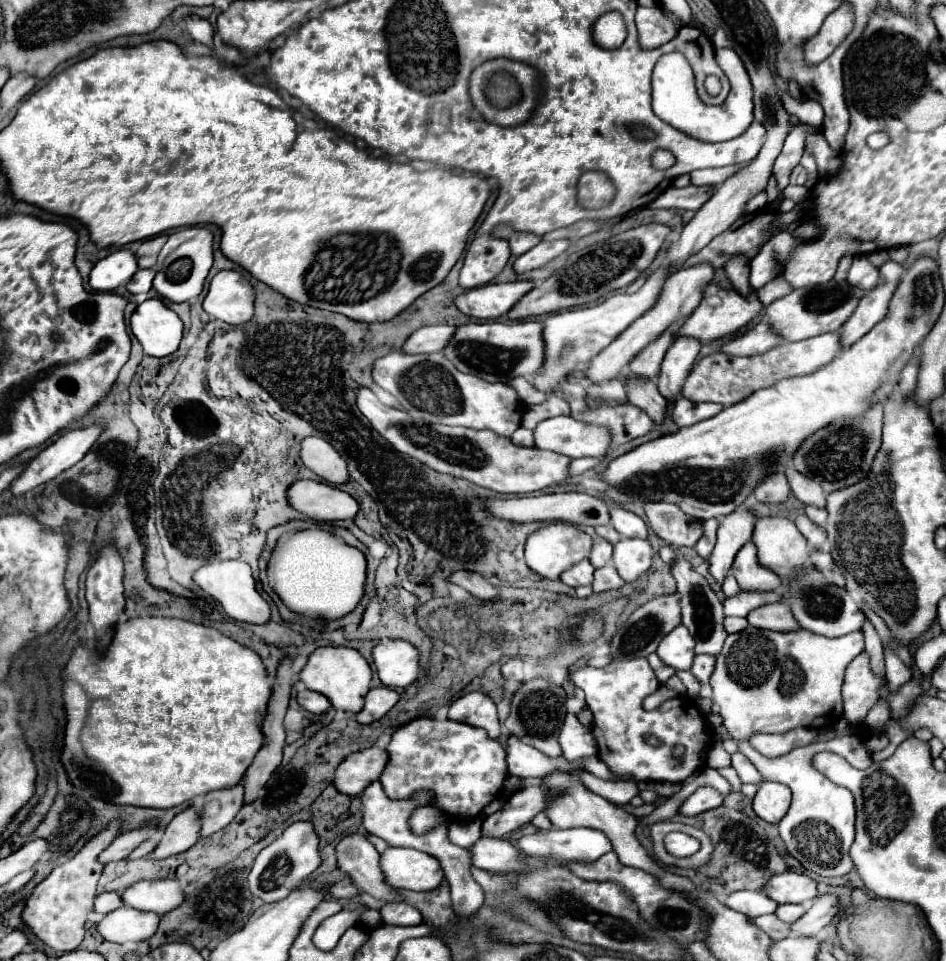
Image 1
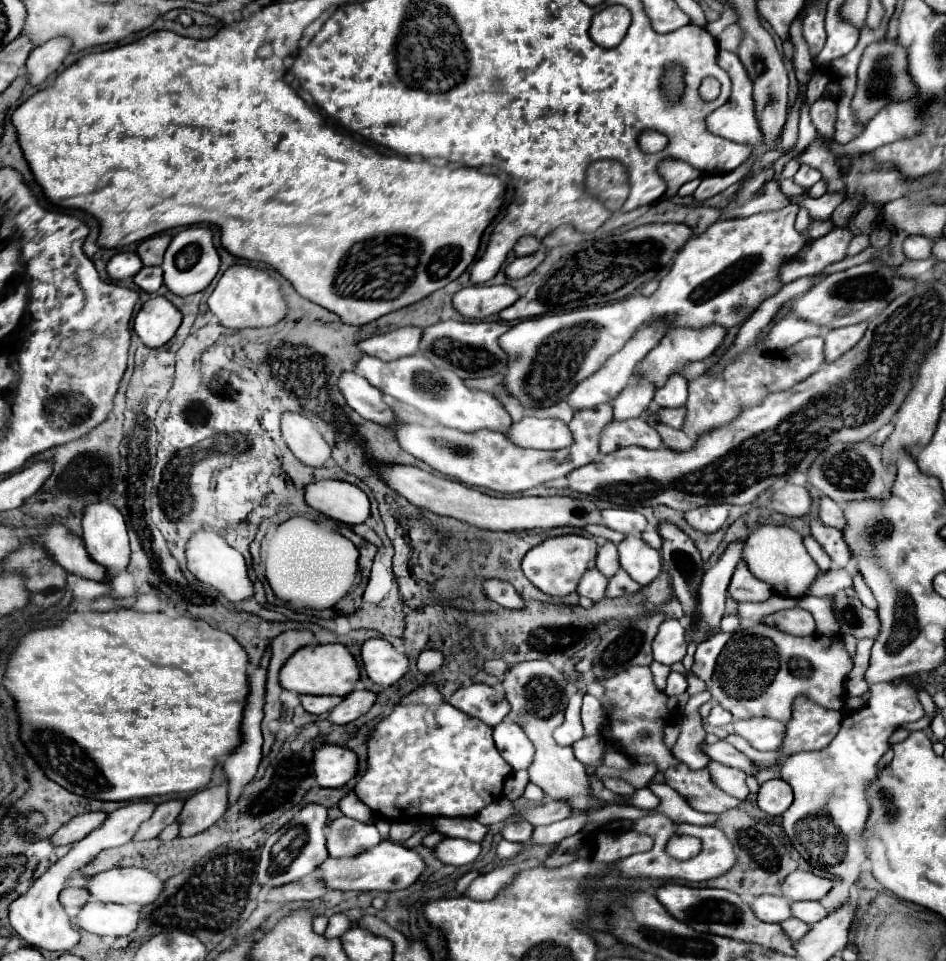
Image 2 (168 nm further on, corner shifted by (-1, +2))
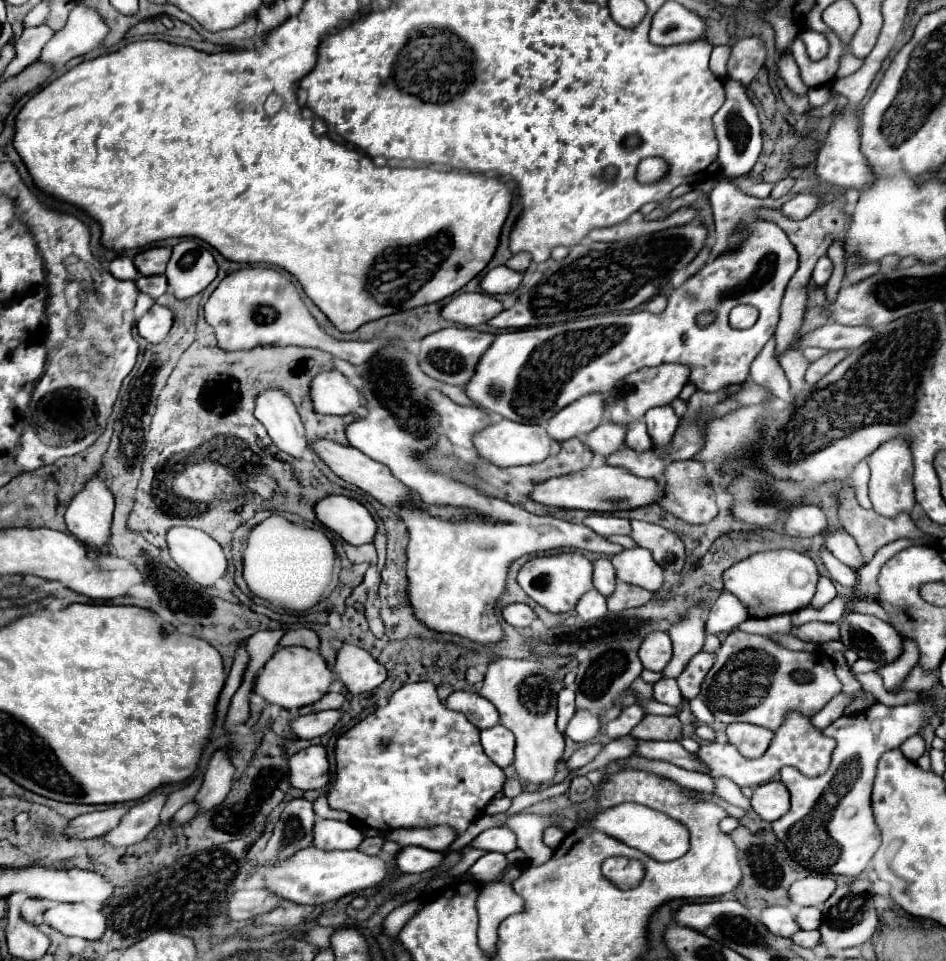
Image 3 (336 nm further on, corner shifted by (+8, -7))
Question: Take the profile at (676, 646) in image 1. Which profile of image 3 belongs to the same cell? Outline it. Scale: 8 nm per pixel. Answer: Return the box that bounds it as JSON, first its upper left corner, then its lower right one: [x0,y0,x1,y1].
[639,632,671,672]

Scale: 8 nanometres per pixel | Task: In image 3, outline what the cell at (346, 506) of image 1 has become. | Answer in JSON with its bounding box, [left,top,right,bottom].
[315,496,377,546]

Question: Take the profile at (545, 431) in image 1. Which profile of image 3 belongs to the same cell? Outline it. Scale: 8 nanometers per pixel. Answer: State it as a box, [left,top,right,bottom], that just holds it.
[473,418,551,468]

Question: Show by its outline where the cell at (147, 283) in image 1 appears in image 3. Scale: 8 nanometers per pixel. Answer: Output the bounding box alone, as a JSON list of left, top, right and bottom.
[135,276,169,300]

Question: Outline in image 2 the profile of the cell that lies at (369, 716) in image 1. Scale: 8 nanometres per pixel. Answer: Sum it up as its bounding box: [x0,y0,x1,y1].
[328,689,378,725]

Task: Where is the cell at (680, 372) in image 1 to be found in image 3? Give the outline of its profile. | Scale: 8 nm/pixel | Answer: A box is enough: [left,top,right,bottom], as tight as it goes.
[645,406,679,448]

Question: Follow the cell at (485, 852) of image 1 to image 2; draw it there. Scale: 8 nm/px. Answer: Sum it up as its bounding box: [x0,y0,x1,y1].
[434,839,482,865]

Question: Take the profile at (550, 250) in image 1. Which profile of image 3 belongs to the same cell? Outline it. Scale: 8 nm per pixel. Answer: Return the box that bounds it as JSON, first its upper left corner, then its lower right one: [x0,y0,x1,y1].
[481,266,523,296]

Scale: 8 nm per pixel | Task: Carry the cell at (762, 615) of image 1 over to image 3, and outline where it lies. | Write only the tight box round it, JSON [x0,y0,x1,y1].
[791,622,839,644]

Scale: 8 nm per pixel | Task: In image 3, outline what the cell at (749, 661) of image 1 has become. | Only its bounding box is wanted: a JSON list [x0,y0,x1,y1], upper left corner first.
[699,630,841,732]

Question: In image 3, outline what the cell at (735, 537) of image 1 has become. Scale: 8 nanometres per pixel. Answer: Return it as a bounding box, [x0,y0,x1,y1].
[663,606,707,678]

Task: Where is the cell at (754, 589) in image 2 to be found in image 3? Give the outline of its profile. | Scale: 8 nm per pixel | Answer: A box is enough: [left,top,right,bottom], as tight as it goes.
[705,590,747,634]

